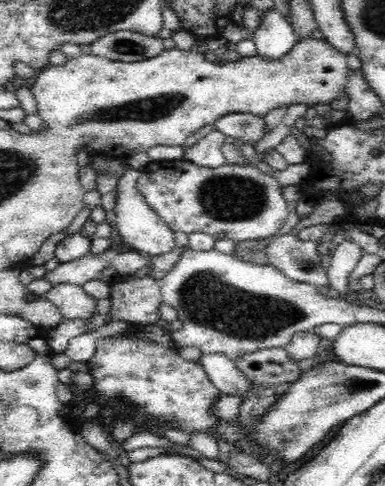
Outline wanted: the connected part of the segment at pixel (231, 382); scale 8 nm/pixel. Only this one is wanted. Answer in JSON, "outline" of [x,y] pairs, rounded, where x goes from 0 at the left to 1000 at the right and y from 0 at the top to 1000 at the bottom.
{"outline":[[[527,728],[517,747],[530,757],[545,788],[574,813],[605,811],[631,823],[647,811],[647,780],[636,780],[626,759],[616,759],[610,745],[592,733]]]}

